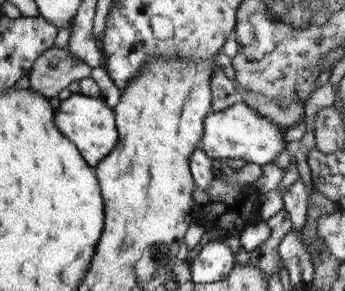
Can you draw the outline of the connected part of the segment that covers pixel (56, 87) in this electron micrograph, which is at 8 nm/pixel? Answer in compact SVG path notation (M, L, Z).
M53 47L34 61L29 73L30 88L47 98L56 97L72 81L90 77L91 71L92 68L84 60L74 58L69 49Z

